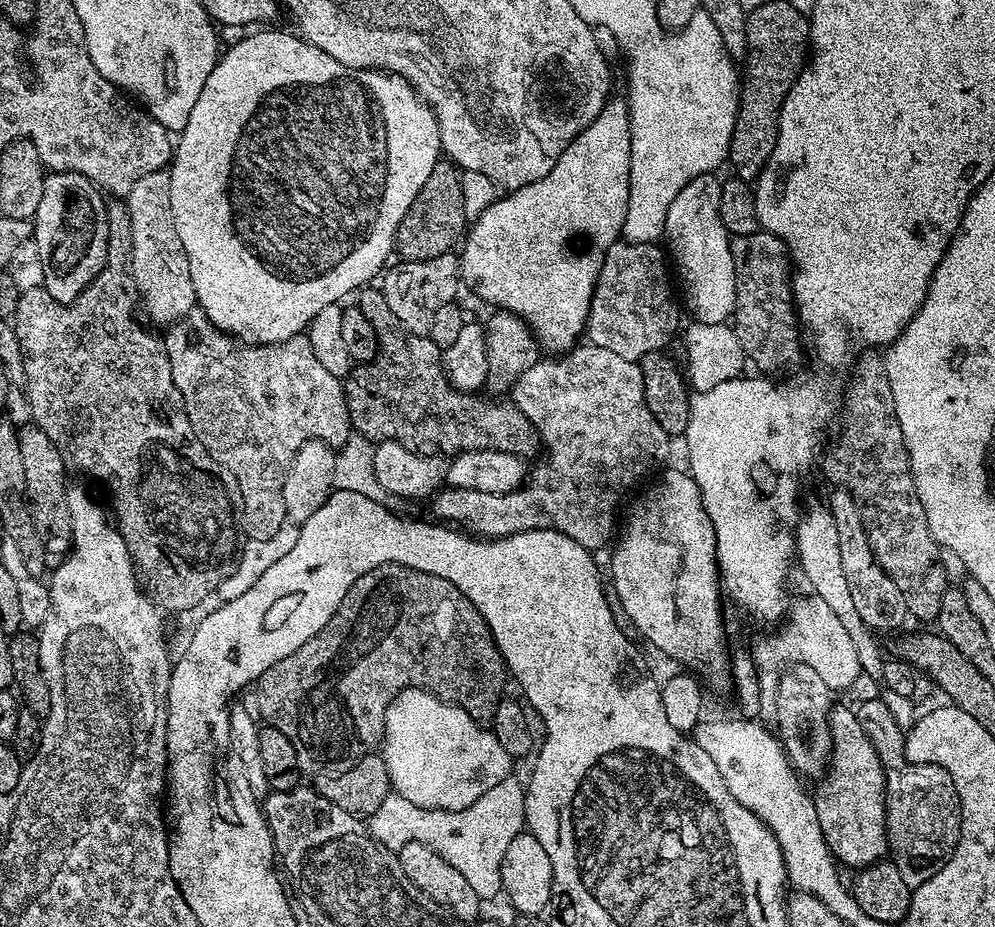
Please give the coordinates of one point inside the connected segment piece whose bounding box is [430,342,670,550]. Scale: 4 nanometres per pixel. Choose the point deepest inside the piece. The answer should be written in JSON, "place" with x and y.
{"place":[587,405]}

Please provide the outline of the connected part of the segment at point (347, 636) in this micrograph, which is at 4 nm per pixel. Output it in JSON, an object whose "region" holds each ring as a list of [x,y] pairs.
{"region":[[[383,564],[356,579],[354,586],[350,586],[346,598],[342,598],[342,606],[338,606],[334,618],[330,618],[330,622],[317,636],[301,645],[292,656],[287,656],[282,662],[270,666],[270,670],[266,670],[266,674],[260,676],[254,685],[254,691],[256,691],[254,708],[259,719],[267,727],[282,730],[282,734],[286,734],[286,738],[294,742],[301,773],[308,775],[309,772],[309,777],[315,778],[322,773],[345,772],[361,757],[369,755],[379,747],[383,739],[384,718],[388,704],[402,689],[425,688],[427,692],[434,693],[439,700],[446,700],[449,704],[456,704],[462,710],[466,710],[466,714],[470,714],[470,718],[474,718],[477,722],[490,722],[494,718],[496,707],[500,705],[501,700],[505,699],[504,683],[509,683],[509,680],[509,670],[504,665],[502,654],[490,634],[484,616],[478,614],[478,610],[454,585],[446,582],[446,578],[438,578],[422,570],[414,570],[401,564]]]}

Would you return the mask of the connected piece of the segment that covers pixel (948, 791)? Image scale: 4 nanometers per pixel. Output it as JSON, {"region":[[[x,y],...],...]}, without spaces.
{"region":[[[882,698],[857,703],[854,711],[884,767],[890,859],[898,866],[898,874],[902,874],[906,886],[915,890],[946,866],[960,841],[960,799],[954,778],[942,766],[915,764],[906,758],[905,729],[894,720]]]}

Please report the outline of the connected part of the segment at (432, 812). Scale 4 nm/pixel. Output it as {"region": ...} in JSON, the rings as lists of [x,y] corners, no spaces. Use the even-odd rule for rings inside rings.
{"region":[[[515,775],[507,776],[505,780],[498,782],[498,786],[494,786],[494,790],[482,794],[478,802],[462,810],[423,808],[414,806],[414,802],[406,802],[406,798],[389,794],[382,802],[382,806],[378,806],[378,810],[374,810],[374,814],[370,817],[371,834],[379,844],[384,844],[393,850],[406,846],[406,842],[422,842],[430,846],[430,850],[446,858],[446,862],[450,862],[454,870],[462,870],[466,882],[474,886],[474,894],[478,894],[480,899],[491,898],[502,891],[502,858],[506,858],[506,849],[509,848],[510,842],[514,842],[514,838],[518,838],[518,834],[526,828],[524,823],[526,788],[521,781],[519,784],[516,779]]]}

